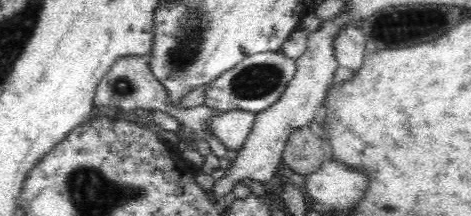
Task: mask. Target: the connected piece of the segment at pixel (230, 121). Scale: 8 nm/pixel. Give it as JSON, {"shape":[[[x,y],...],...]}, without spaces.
{"shape":[[[230,110],[214,116],[206,129],[210,129],[228,150],[239,151],[252,132],[257,113],[246,110]]]}

